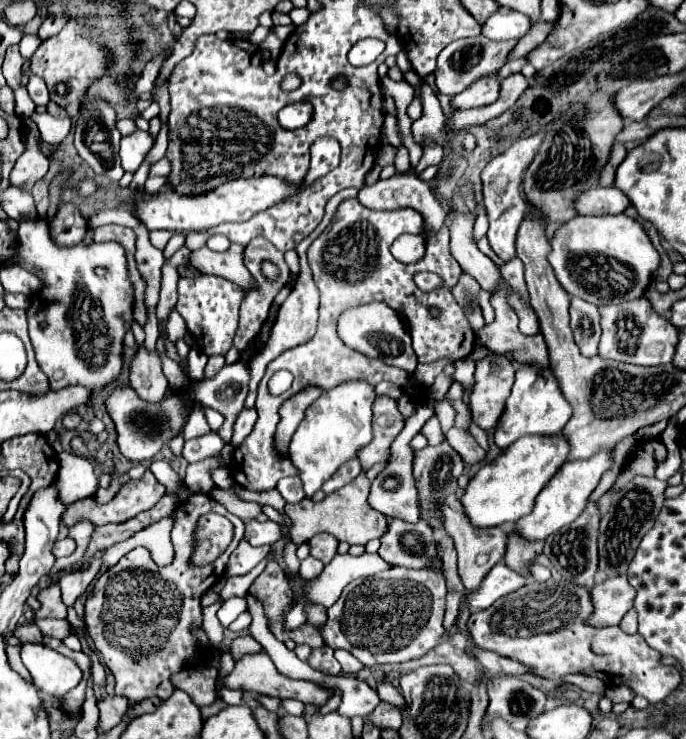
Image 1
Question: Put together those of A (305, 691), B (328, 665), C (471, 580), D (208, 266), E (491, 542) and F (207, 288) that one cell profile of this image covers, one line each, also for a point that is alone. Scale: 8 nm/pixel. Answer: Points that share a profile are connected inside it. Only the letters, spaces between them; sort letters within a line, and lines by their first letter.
A
B
C E
D
F

